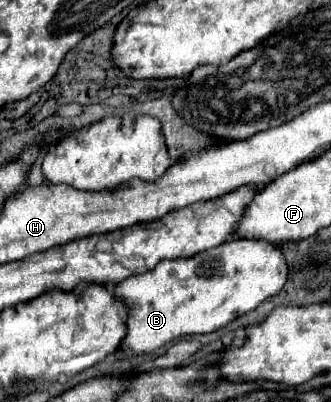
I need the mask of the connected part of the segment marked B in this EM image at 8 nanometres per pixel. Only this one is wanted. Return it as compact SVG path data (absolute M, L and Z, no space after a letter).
M232 239L228 243L222 243L220 247L214 247L212 251L204 251L204 255L196 255L196 259L174 259L158 263L154 271L128 277L114 287L116 297L124 299L130 307L128 335L124 337L122 349L142 355L142 353L152 353L154 349L182 335L212 333L228 325L236 317L256 309L264 299L278 295L286 285L286 279L288 279L288 265L282 249L278 245L258 239Z

